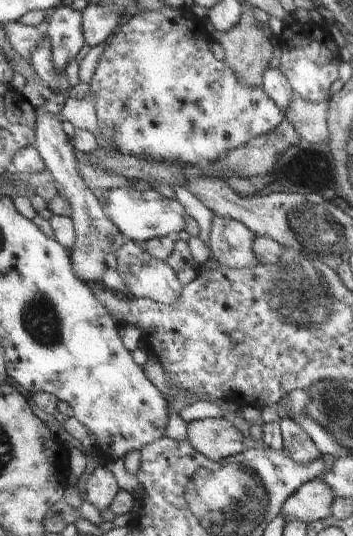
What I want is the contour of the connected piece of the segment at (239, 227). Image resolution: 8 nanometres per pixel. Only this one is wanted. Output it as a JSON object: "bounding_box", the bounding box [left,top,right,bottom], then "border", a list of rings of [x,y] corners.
{"bounding_box":[208,215,258,269],"border":[[[213,215],[208,231],[208,247],[217,264],[244,269],[258,264],[252,253],[253,233],[239,221]]]}

